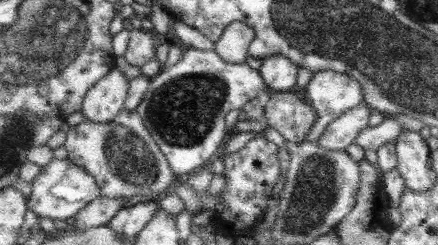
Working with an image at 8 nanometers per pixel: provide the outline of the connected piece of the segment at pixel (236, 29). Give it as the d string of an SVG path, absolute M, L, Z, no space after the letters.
M230 22L213 43L213 50L226 63L242 63L246 59L247 47L252 38L253 31L246 24Z

